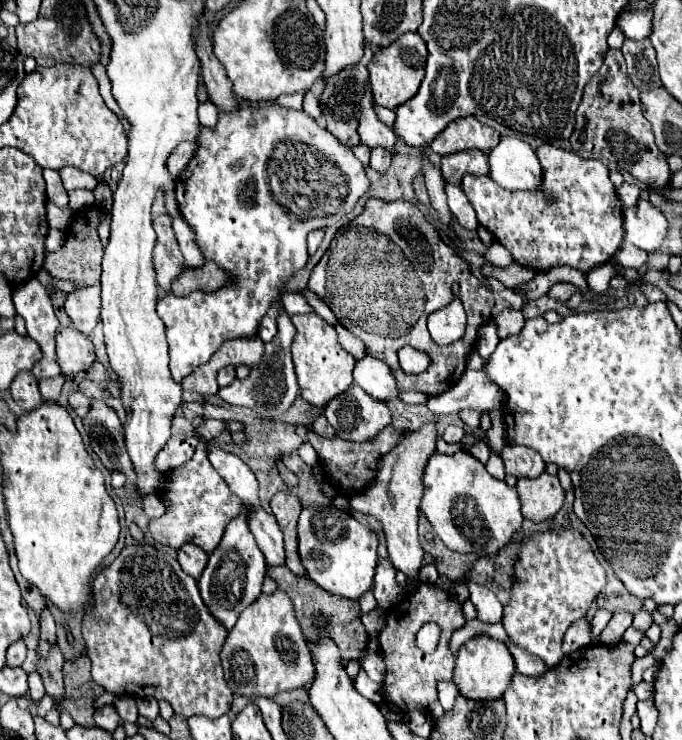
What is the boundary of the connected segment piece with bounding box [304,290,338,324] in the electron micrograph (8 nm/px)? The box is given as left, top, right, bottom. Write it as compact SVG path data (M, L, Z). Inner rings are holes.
M304 290L304 294L306 294L306 298L308 298L308 302L310 302L310 306L314 308L314 312L318 312L326 322L330 322L330 324L338 324L338 320L336 320L336 316L332 314L332 310L314 294L314 292L310 292L310 290Z

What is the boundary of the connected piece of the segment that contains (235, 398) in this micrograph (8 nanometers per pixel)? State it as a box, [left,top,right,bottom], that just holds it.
[218,310,300,420]

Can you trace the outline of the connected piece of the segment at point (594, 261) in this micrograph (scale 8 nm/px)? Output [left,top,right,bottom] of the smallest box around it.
[462,144,624,274]

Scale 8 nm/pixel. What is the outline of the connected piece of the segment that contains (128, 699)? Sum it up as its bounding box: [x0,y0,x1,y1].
[116,696,138,724]

